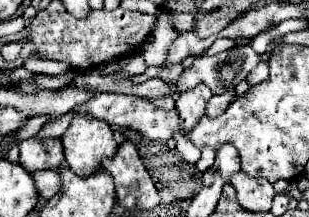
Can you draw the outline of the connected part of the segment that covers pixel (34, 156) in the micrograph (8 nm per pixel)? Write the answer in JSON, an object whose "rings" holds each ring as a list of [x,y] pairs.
{"rings":[[[39,136],[27,138],[19,142],[19,150],[21,150],[19,162],[29,172],[45,170],[45,168],[59,168],[65,160],[59,138],[49,138],[49,140],[43,140]]]}

